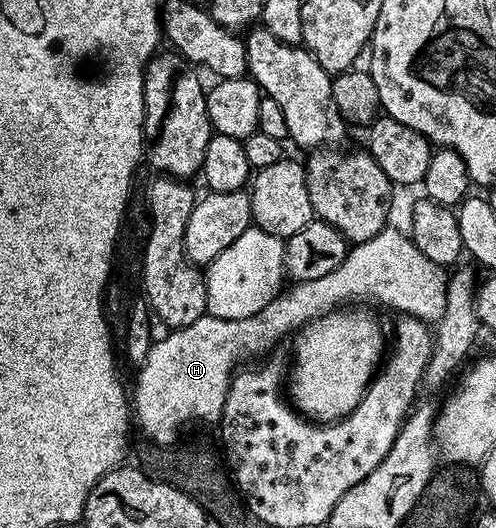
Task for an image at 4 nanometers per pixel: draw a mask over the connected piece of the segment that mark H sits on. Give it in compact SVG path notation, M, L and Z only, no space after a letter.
M385 227L374 235L374 239L352 245L346 259L342 259L334 271L319 279L297 281L281 289L258 315L250 315L247 319L218 319L205 315L186 327L173 329L161 343L152 344L147 359L139 368L140 375L132 394L134 421L144 439L153 444L170 445L177 440L176 432L191 421L219 422L237 370L272 351L267 349L274 348L287 333L295 334L323 313L372 300L388 309L397 309L397 314L406 317L440 322L446 311L448 291L449 274L445 266L430 263L405 230L403 233L392 228Z

